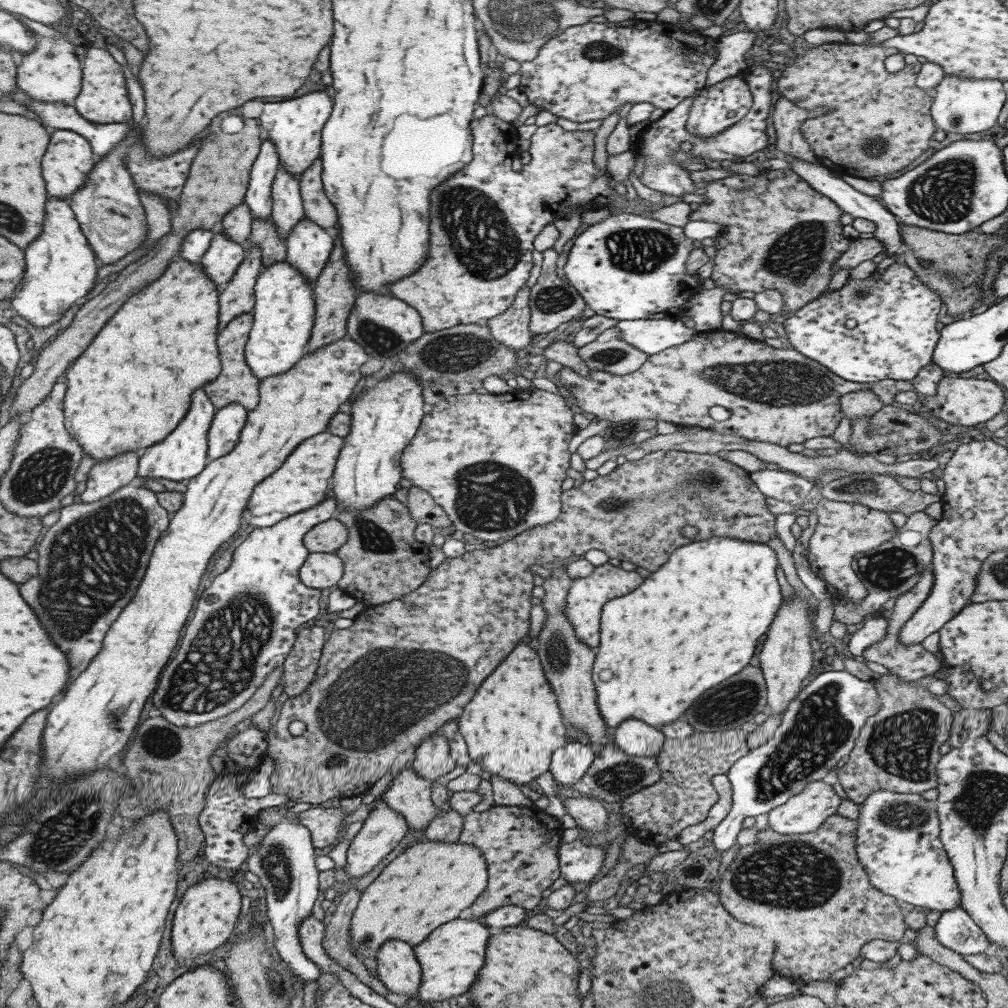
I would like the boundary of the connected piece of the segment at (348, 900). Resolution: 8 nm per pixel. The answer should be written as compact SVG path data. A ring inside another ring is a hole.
M347 879L347 881L349 881L347 892L343 894L339 903L335 906L329 922L325 922L321 946L328 958L331 958L337 966L341 966L343 970L353 973L357 980L367 985L375 993L384 996L391 992L385 988L385 985L378 978L371 977L367 973L361 960L351 952L348 945L347 934L351 915L362 891L355 888L357 879Z

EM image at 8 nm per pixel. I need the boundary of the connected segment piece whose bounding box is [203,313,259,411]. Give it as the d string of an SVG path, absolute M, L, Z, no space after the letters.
M241 313L239 316L235 316L233 320L230 320L217 333L216 350L218 352L218 360L220 361L220 371L214 380L211 380L211 384L207 382L207 386L203 386L207 399L216 409L224 408L230 403L236 403L243 406L246 411L249 411L255 409L258 404L259 380L249 371L244 360L244 345L248 340L251 324L251 313Z

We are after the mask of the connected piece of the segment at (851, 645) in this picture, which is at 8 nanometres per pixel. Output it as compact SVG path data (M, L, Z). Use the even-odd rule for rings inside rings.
M877 613L874 616L865 618L858 625L857 630L850 635L846 646L856 659L860 659L863 650L867 646L883 639L885 631L887 631L887 620L884 615Z

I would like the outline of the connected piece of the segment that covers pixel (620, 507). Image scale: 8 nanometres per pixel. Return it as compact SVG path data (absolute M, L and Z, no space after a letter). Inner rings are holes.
M663 449L653 450L651 453L635 460L634 462L625 462L621 466L617 466L607 476L597 476L597 478L589 481L581 481L576 483L572 488L562 491L559 496L561 501L561 510L559 516L543 524L541 526L533 526L529 530L520 532L517 536L506 539L502 544L495 548L485 548L485 550L474 550L473 554L465 551L461 556L455 558L445 557L445 559L433 569L430 569L425 580L413 592L408 592L405 596L391 600L380 606L373 605L364 608L359 614L353 618L353 623L349 628L334 628L329 634L323 648L321 648L321 656L319 657L317 670L315 670L315 678L311 684L297 696L286 699L281 704L279 716L273 726L266 731L265 753L275 759L275 772L270 776L271 791L279 795L287 795L287 800L296 802L307 802L310 804L319 804L330 798L349 799L356 795L363 794L365 790L373 785L381 776L390 772L398 772L411 767L414 760L414 752L416 748L423 742L423 738L427 738L431 732L436 732L440 726L449 720L457 719L461 714L463 707L469 702L469 698L475 694L477 686L483 682L485 676L489 676L499 662L503 660L516 642L525 638L530 625L529 614L531 606L531 589L535 586L533 583L533 574L541 567L547 566L549 563L561 563L564 558L569 556L582 557L587 550L601 550L608 558L617 558L623 562L631 562L635 566L645 568L650 573L655 572L665 560L667 556L681 546L681 534L677 534L675 528L681 528L684 525L695 526L699 530L697 540L707 540L711 536L729 536L735 540L747 540L747 542L759 542L766 544L771 538L777 536L775 531L775 515L767 509L765 503L766 496L759 492L759 489L750 480L749 474L737 466L726 462L720 454L709 453L693 453L676 450L664 451ZM293 720L300 720L305 724L305 731L299 736L293 736L287 730L287 725Z

